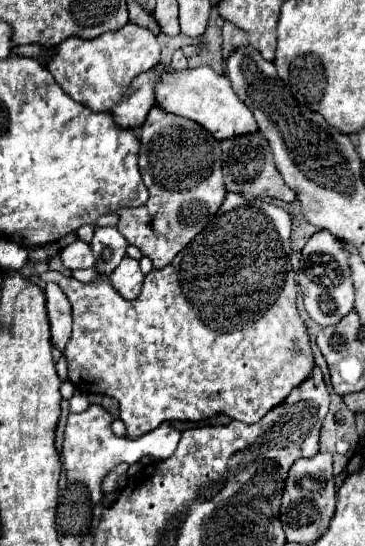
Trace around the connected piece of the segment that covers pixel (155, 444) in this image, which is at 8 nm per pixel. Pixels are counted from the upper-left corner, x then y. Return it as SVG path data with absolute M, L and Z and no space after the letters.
M90 405L90 409L86 409L84 413L70 413L64 431L64 447L60 455L62 455L62 465L66 469L66 477L70 481L84 483L90 489L94 503L102 501L100 483L112 467L116 467L118 463L138 463L142 455L150 455L150 453L154 459L166 459L174 455L180 441L180 433L172 429L168 423L160 425L158 429L138 439L116 437L110 429L110 423L112 423L112 415L106 409L102 409L100 405Z

